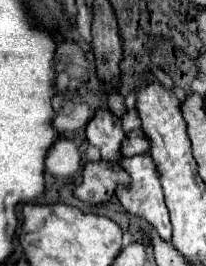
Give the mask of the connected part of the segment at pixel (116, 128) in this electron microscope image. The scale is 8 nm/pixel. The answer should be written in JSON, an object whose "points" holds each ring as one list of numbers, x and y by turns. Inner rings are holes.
{"points":[[97,113,95,119,87,125,87,139,91,145,99,147,101,157,105,161,119,163,123,159,121,155,121,141,125,139,125,131,121,127,121,121,115,123,111,113]]}

